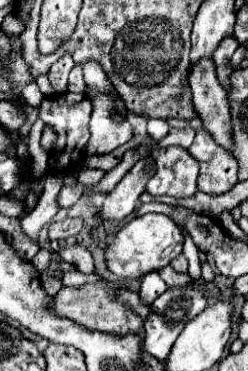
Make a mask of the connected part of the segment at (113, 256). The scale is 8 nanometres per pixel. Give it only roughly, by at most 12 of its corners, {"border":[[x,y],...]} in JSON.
{"border":[[165,214],[121,226],[105,248],[121,280],[165,268],[183,250]]}

